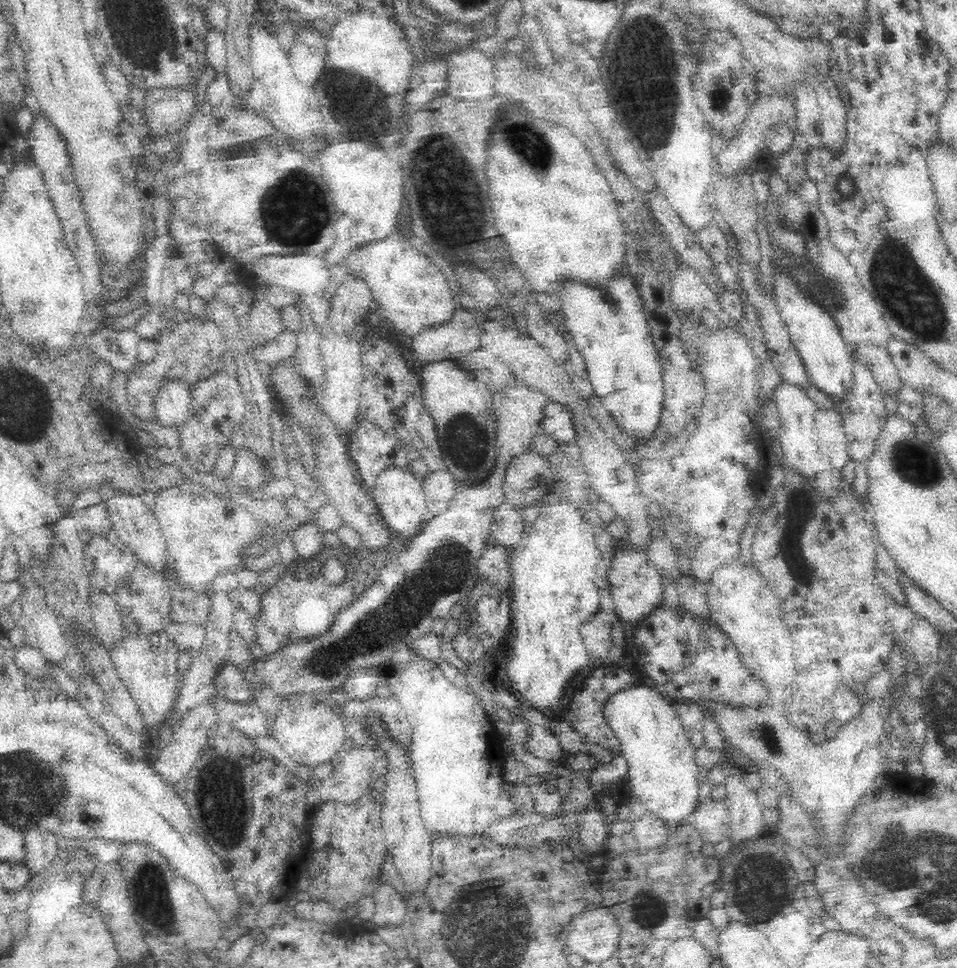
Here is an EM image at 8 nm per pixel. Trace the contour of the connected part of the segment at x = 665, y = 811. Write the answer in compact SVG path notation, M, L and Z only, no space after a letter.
M641 679L632 688L613 694L603 710L609 727L620 739L620 750L616 756L627 761L629 770L626 775L632 794L638 800L642 800L650 808L650 812L656 814L658 820L664 821L672 834L694 824L696 809L704 799L703 792L706 789L705 779L695 761L696 748L692 746L691 739L676 714L674 703Z

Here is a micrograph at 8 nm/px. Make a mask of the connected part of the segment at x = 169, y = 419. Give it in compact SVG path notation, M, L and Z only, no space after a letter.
M168 382L158 385L154 407L158 421L165 426L180 426L192 412L192 386L186 382Z

